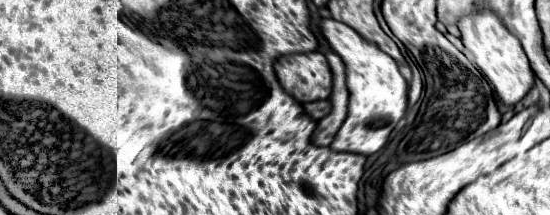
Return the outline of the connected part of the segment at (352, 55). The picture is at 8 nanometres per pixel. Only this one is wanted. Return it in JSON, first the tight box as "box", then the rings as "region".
{"box":[321,19,409,155],"region":[[[323,19],[321,29],[333,51],[345,61],[349,87],[349,115],[341,125],[337,139],[331,143],[331,149],[373,155],[387,145],[389,133],[407,115],[409,85],[393,57],[385,55],[379,47],[355,35],[355,31],[345,23],[335,19]]]}

